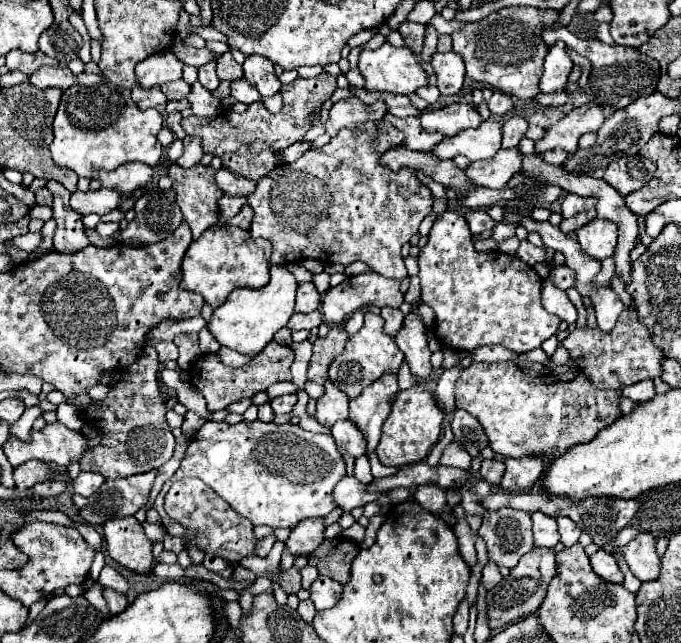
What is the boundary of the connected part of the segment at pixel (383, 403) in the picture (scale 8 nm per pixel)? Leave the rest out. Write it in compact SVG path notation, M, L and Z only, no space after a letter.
M384 374L374 384L366 386L362 394L350 402L350 420L366 434L368 454L376 450L380 440L380 428L390 414L390 406L396 400L398 376Z

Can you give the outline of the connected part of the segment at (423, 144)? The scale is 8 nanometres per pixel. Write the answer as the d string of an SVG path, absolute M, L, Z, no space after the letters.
M386 114L384 120L394 124L400 132L406 134L406 142L402 144L404 148L428 152L428 150L432 150L434 146L438 146L446 138L440 132L426 132L422 128L422 124L420 124L420 118L414 118L414 116L410 116L410 118L396 118L392 114Z

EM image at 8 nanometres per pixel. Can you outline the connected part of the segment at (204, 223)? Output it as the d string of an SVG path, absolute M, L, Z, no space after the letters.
M172 164L168 176L174 182L178 204L182 208L184 220L188 222L194 238L198 238L206 228L218 224L220 208L218 200L224 196L214 180L216 170L212 166L196 164L188 170Z

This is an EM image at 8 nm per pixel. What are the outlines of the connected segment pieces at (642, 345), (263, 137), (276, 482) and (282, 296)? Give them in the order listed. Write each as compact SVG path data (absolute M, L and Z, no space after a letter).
M624 308L616 320L616 326L610 332L602 332L600 328L574 328L562 346L570 352L572 360L582 358L580 372L588 376L588 380L596 388L612 388L620 390L624 386L636 384L646 378L656 378L662 372L662 358L664 354L652 344L648 328L638 320L634 308Z
M322 72L316 78L298 77L294 82L281 87L282 110L273 114L266 110L262 102L248 104L248 108L238 114L230 108L220 108L220 114L212 120L200 116L188 116L182 120L186 134L198 134L202 138L204 152L210 152L222 160L226 168L236 174L244 174L258 182L262 176L272 172L276 166L284 164L282 150L294 142L304 140L306 132L312 128L312 114L318 114L322 104L334 94L336 78Z
M208 420L196 434L190 446L186 448L186 456L178 468L178 472L164 484L162 492L158 494L154 508L158 510L162 518L162 526L168 534L172 536L186 536L192 538L195 532L182 528L178 522L174 522L166 512L164 512L164 496L172 482L178 478L200 478L204 484L208 484L222 500L226 500L240 516L248 518L252 524L266 524L270 528L294 528L298 522L304 518L314 518L314 516L326 516L336 508L336 502L332 498L334 486L344 478L346 466L344 460L338 452L338 446L332 436L328 434L314 434L306 432L298 424L266 424L260 420L254 422L240 422L240 424L226 424L226 422L214 422Z
M280 264L270 268L270 284L260 290L252 288L234 288L226 302L218 306L206 324L210 334L222 344L242 354L258 354L264 350L268 342L272 342L274 332L286 326L288 318L294 314L294 296L296 296L296 280L294 276Z

